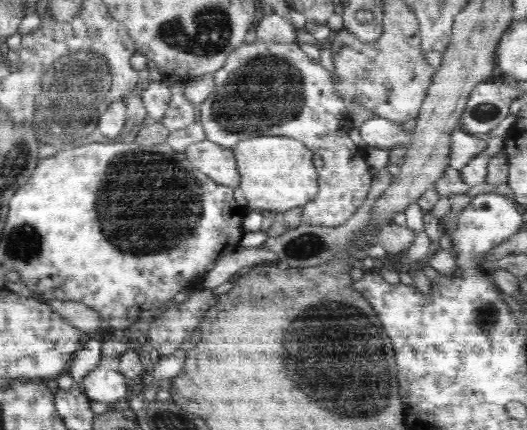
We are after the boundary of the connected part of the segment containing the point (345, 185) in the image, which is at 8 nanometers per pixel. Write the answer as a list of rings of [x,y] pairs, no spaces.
[[[256,38],[253,44],[247,44],[244,42],[235,52],[232,52],[225,65],[214,72],[214,91],[212,95],[200,105],[200,121],[205,132],[205,138],[214,144],[219,144],[224,148],[235,147],[241,140],[254,138],[255,136],[288,136],[303,142],[306,148],[310,151],[317,153],[324,161],[324,167],[318,169],[317,172],[317,195],[314,195],[303,207],[301,213],[301,222],[306,224],[314,224],[316,226],[340,226],[343,222],[346,222],[359,206],[367,199],[373,176],[370,174],[370,167],[366,164],[366,151],[362,150],[358,146],[354,145],[354,141],[349,137],[349,130],[353,128],[350,117],[346,110],[347,105],[345,102],[334,93],[334,82],[330,72],[319,62],[309,58],[300,49],[299,44],[296,43],[278,43],[278,42],[264,42]]]

